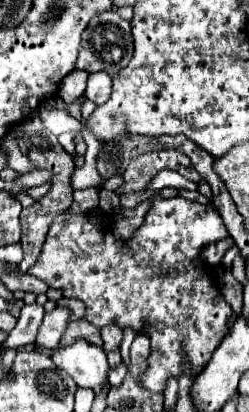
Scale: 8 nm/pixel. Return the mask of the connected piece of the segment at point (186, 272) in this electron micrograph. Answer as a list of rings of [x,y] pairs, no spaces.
[[[156,194],[150,210],[144,216],[142,226],[136,230],[130,242],[114,238],[112,218],[102,218],[100,224],[94,224],[90,220],[90,214],[84,216],[62,212],[54,218],[54,224],[50,224],[42,254],[28,274],[44,280],[50,288],[60,290],[64,298],[82,300],[86,304],[84,320],[88,320],[96,328],[114,324],[122,330],[132,328],[136,334],[148,336],[148,368],[140,376],[140,384],[150,392],[164,392],[168,378],[180,378],[180,374],[184,372],[184,362],[188,364],[190,376],[200,374],[230,330],[228,320],[232,318],[232,308],[222,296],[216,270],[212,266],[206,266],[200,258],[202,248],[224,238],[228,238],[228,228],[222,216],[212,208],[212,204],[202,206],[182,196],[162,198],[160,194]]]

